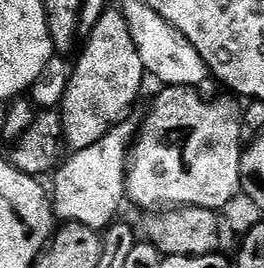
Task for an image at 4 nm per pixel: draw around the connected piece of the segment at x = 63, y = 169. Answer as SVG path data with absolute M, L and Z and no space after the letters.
M130 121L121 123L119 127L112 129L112 133L108 133L108 137L100 137L100 141L92 145L92 149L73 152L53 172L52 206L59 220L95 229L105 229L115 222L117 215L114 214L127 198L127 158L136 136L136 127L132 124Z

